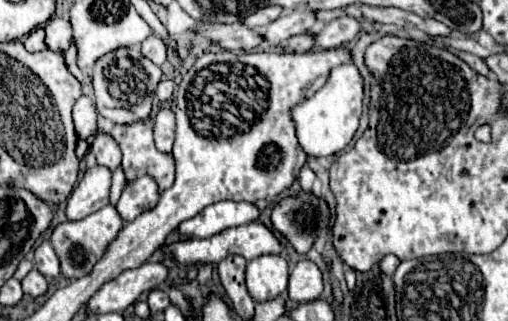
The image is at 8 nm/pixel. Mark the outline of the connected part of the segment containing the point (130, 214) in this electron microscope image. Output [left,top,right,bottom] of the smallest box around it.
[116,175,160,223]

